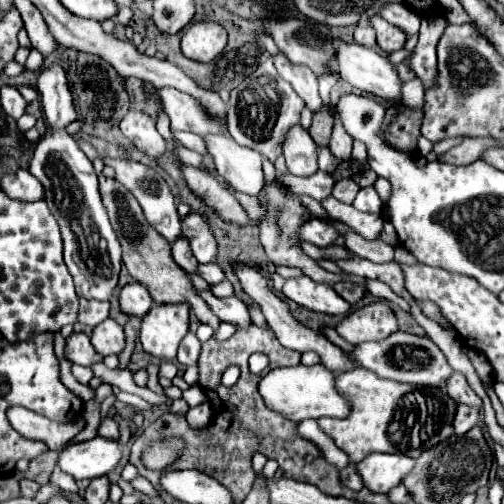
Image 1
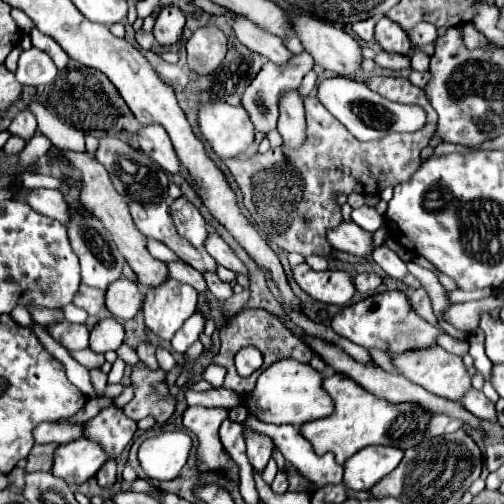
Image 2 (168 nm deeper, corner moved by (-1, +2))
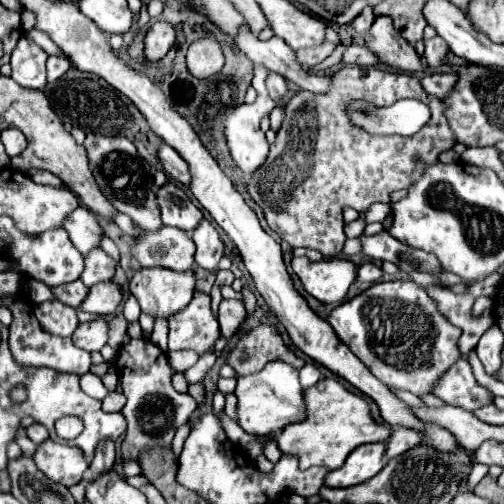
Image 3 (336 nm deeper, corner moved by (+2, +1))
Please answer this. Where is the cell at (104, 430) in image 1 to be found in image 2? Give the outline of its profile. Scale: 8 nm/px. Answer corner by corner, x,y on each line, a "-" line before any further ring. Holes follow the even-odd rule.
41,422
33,430
35,442
39,444
67,444
71,440
77,440
83,436
83,426
81,424
57,424
57,422

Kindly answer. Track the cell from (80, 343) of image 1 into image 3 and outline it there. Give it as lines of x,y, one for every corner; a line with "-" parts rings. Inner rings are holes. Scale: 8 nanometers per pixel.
58,299
52,303
40,303
34,307
34,315
40,321
42,329
46,333
58,335
58,337
72,337
72,333
78,327
76,309
66,307

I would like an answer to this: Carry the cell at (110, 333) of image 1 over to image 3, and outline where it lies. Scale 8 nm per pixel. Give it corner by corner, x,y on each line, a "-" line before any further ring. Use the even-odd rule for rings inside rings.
98,317
96,321
90,321
90,323
82,323
78,329
76,329
76,335
72,335
76,347
84,349
84,351
100,351
106,341
108,341
108,323

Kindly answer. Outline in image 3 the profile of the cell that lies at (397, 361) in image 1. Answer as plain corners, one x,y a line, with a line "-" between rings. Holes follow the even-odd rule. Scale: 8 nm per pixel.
458,359
448,371
444,371
444,375
434,383
432,393
444,403
468,411
474,411
476,407
492,401
492,393
476,383
466,359

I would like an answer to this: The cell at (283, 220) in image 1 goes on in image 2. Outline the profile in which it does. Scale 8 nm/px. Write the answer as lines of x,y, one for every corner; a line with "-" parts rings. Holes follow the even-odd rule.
369,76
365,78
365,84
389,100
421,104
427,112
427,124
413,134
389,134
381,140
359,142
313,94
309,94
305,96
307,140
299,150
279,146
265,154
257,152
249,160
223,160
243,192
245,206
251,212
255,226
265,232
267,240
275,242
285,252
327,256
331,252
331,246
327,246
327,230
333,230
343,222
337,196
355,192
379,194
387,186
407,182
421,166
419,154
435,136
437,122
437,114
423,90
403,76

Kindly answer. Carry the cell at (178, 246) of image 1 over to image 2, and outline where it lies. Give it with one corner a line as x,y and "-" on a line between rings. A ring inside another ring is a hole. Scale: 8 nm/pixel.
203,274
203,276
205,276
205,282
207,282
207,288
211,290
213,296
217,296
221,300
229,300
233,296
233,288
227,282
221,282
217,278
217,274

